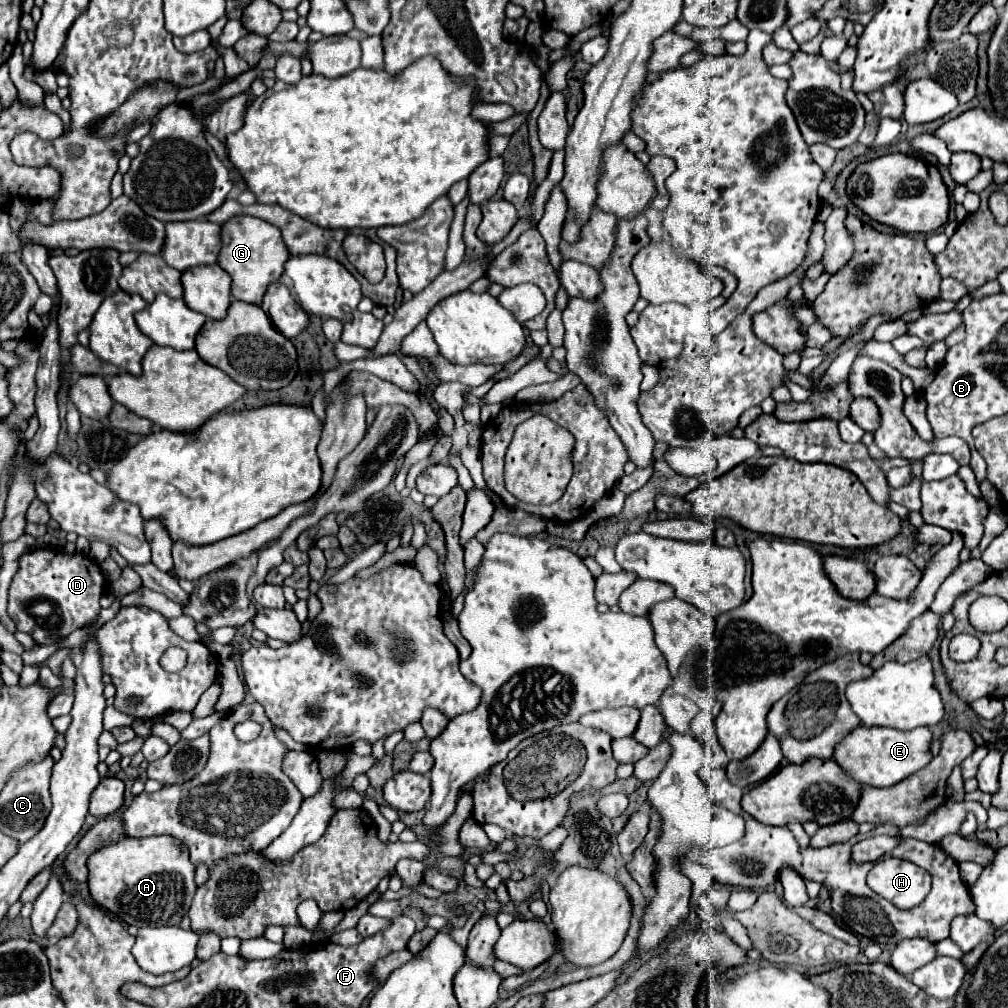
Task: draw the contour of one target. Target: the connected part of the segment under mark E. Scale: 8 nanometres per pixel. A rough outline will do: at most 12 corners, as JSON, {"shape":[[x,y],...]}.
{"shape":[[859,724],[833,760],[891,786],[931,762],[929,728]]}

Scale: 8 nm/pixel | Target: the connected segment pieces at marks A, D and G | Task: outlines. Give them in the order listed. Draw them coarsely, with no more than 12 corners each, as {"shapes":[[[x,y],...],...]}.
{"shapes":[[[171,836],[87,860],[93,902],[129,926],[189,912],[195,868]],[[51,548],[19,558],[7,614],[51,644],[99,614],[105,576]],[[253,216],[221,224],[217,264],[231,296],[261,304],[289,252]]]}

